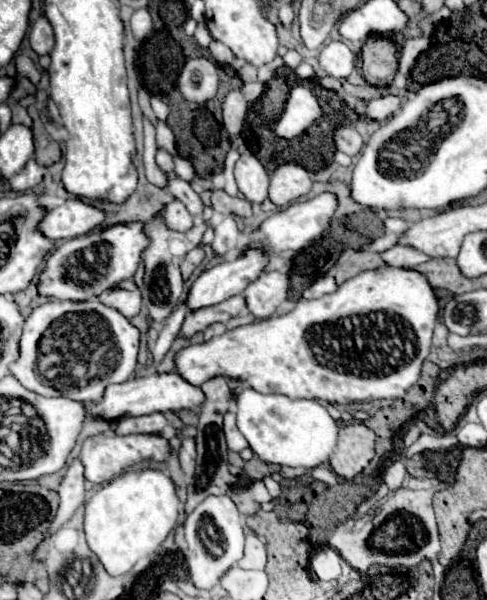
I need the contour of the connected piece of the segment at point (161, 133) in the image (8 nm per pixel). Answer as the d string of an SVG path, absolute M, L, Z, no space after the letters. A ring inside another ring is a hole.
M156 121L156 143L158 143L158 147L162 147L166 151L176 153L174 133L172 133L172 129L164 121Z

